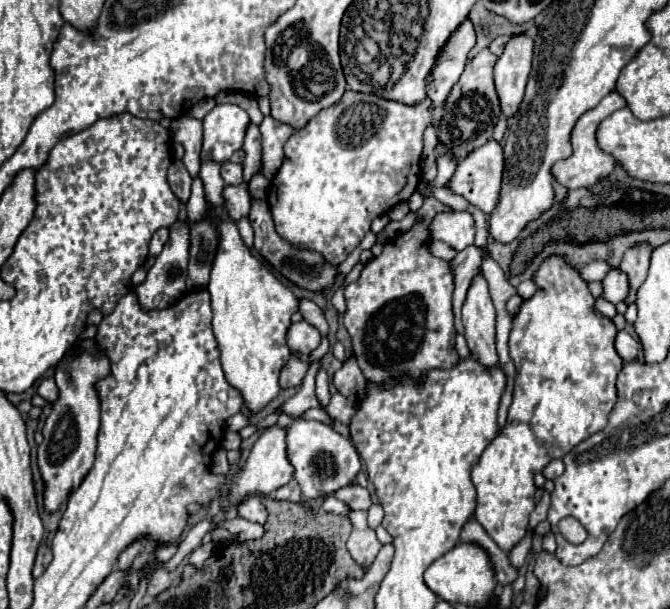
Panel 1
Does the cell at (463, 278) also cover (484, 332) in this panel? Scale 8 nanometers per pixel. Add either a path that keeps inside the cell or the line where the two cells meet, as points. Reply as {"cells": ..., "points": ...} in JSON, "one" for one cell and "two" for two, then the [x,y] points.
{"cells":"two","points":[[464,334],[462,307],[465,303],[467,292],[473,283],[473,278],[481,273]]}

